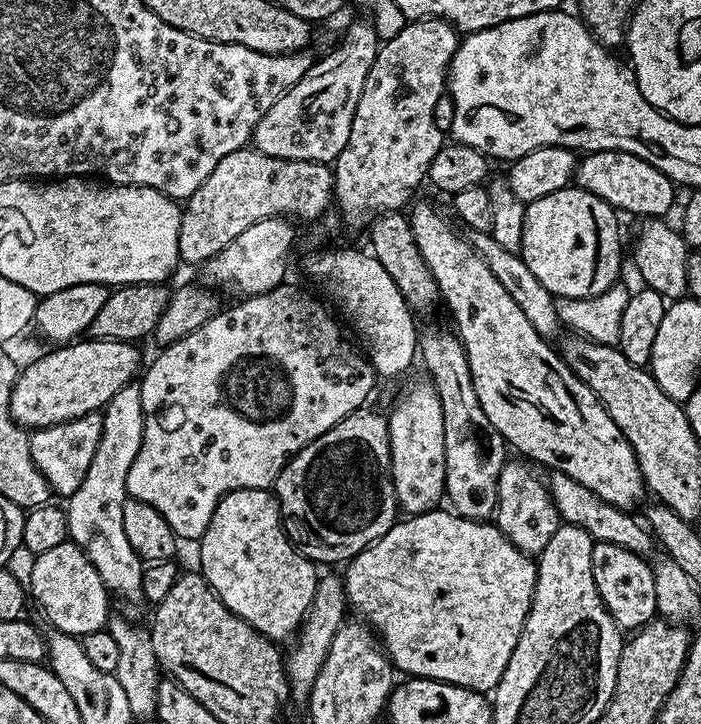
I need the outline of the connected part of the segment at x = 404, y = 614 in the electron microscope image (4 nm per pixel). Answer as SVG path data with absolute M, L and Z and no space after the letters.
M433 510L417 516L397 519L391 530L382 534L382 538L378 538L369 548L362 550L354 559L347 561L346 567L343 569L345 572L342 572L344 594L351 611L353 608L358 615L364 616L360 617L363 623L371 626L382 637L383 651L391 660L393 669L397 673L404 672L400 674L450 682L454 686L472 688L475 692L488 694L495 689L496 683L502 678L502 674L506 670L506 662L510 662L510 654L514 654L514 646L522 634L522 626L526 622L526 614L530 610L534 598L537 561L529 558L511 544L506 538L506 534L502 534L502 530L497 528L495 523L488 520L471 520L465 516L458 516L451 510L440 511Z

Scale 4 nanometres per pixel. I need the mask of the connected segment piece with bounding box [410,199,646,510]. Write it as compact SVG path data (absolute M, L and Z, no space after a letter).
M417 199L410 208L414 242L418 242L418 250L422 252L422 258L426 262L430 274L434 274L434 282L440 287L441 301L443 301L445 305L448 303L448 308L452 311L453 318L456 319L454 331L463 342L464 349L468 355L470 374L474 382L474 390L478 394L478 402L482 406L486 418L490 418L491 424L494 425L494 430L498 430L498 434L502 434L505 445L512 447L513 444L513 446L521 452L517 452L521 457L535 462L537 465L549 464L549 469L551 469L552 472L570 474L570 478L574 478L574 482L582 482L582 486L586 486L586 490L594 490L594 494L598 494L598 498L602 498L614 506L625 510L635 509L635 504L638 503L643 496L646 496L644 475L640 472L640 467L638 466L636 455L630 446L630 442L626 442L626 438L622 434L620 427L614 422L614 418L610 418L610 414L607 410L600 405L600 399L573 374L570 370L570 366L566 366L566 362L560 357L559 351L557 351L553 345L551 348L551 346L548 345L551 343L549 343L545 337L540 336L538 330L534 330L534 326L530 326L530 321L526 318L526 314L522 314L522 309L518 307L518 302L514 302L514 298L510 298L510 294L506 294L506 290L502 290L502 282L498 282L498 278L494 278L494 274L490 274L490 266L486 266L486 262L482 262L482 258L477 256L476 251L468 245L467 239L465 239L461 233L459 236L459 234L444 221L443 214L440 213L434 205L427 204L424 200L418 200L419 199Z

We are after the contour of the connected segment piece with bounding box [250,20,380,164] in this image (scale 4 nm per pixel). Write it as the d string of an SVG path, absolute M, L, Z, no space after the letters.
M358 20L352 23L347 28L339 46L330 51L322 60L317 59L312 68L306 70L304 77L293 88L283 92L278 102L274 102L270 110L266 110L266 114L262 114L250 139L256 151L283 160L333 163L338 154L345 149L347 139L350 138L350 126L353 125L354 112L362 96L366 74L370 72L374 58L377 57L379 45L379 36L369 21Z

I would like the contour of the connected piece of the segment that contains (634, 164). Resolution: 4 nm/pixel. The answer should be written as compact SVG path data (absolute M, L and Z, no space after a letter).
M618 150L581 155L576 166L574 184L575 187L602 198L611 208L621 213L629 212L635 218L667 217L678 192L677 185L666 174L662 174L662 170L650 166L650 162L642 162L642 158L634 158L634 154Z

